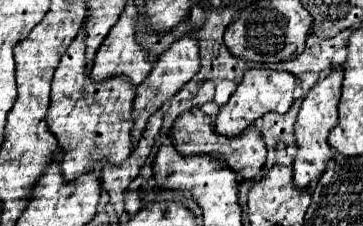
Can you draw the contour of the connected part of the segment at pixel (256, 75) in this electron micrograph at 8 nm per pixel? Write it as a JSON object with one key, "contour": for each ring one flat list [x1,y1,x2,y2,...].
{"contour":[[248,69,236,87,234,95,226,105,220,107,220,113,216,117,216,131,220,135,238,135,246,127,250,127,258,117,262,117,268,111,286,113,290,105,294,103,294,87,296,77,288,71,274,71,274,69]]}

